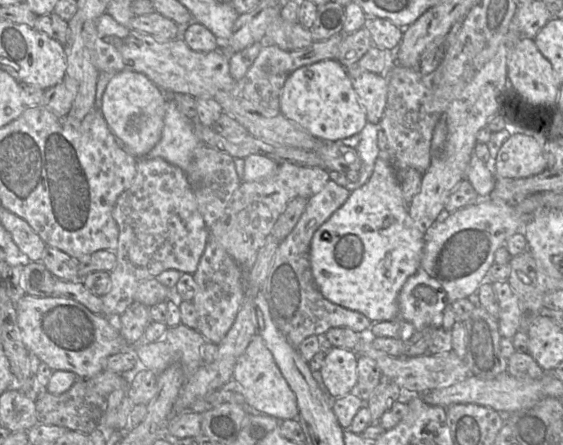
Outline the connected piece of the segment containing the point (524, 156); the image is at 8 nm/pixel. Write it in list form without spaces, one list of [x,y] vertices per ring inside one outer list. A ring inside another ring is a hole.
[[[513,133],[497,153],[494,175],[496,178],[526,178],[546,168],[547,161],[539,142],[531,134]]]

